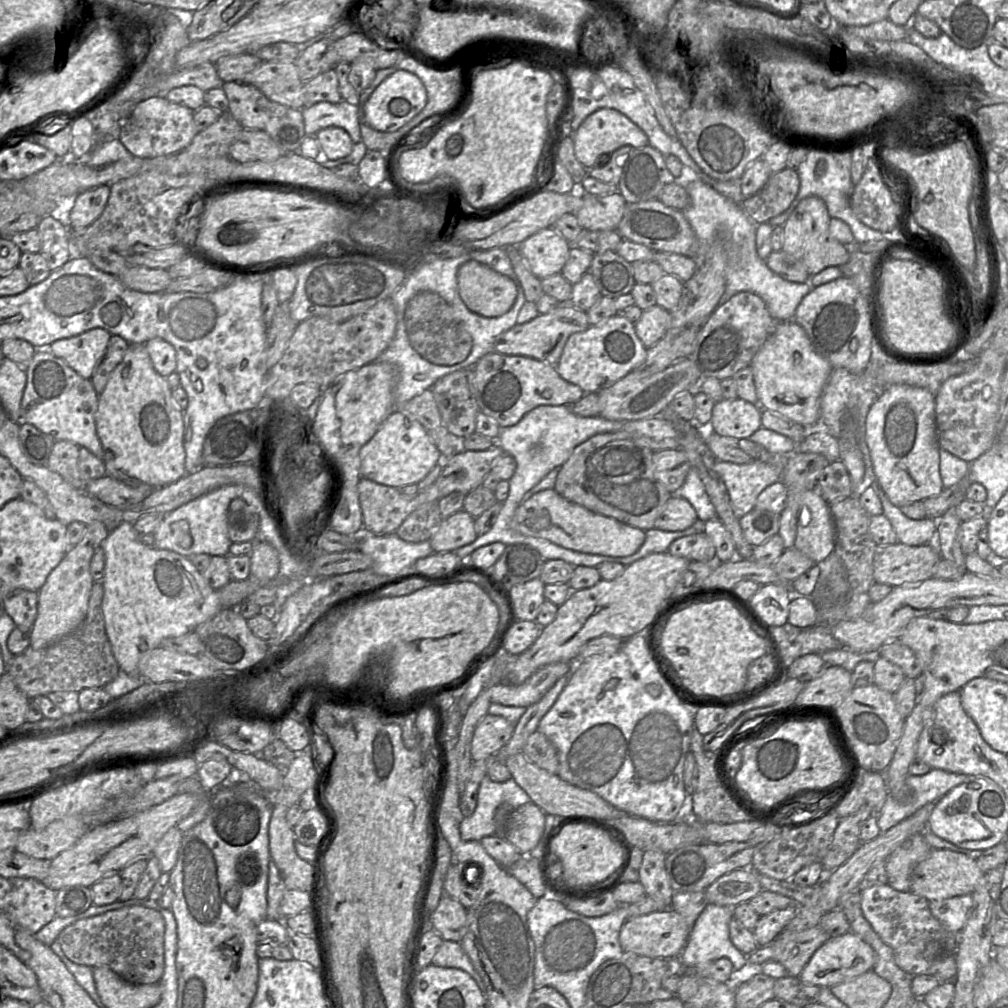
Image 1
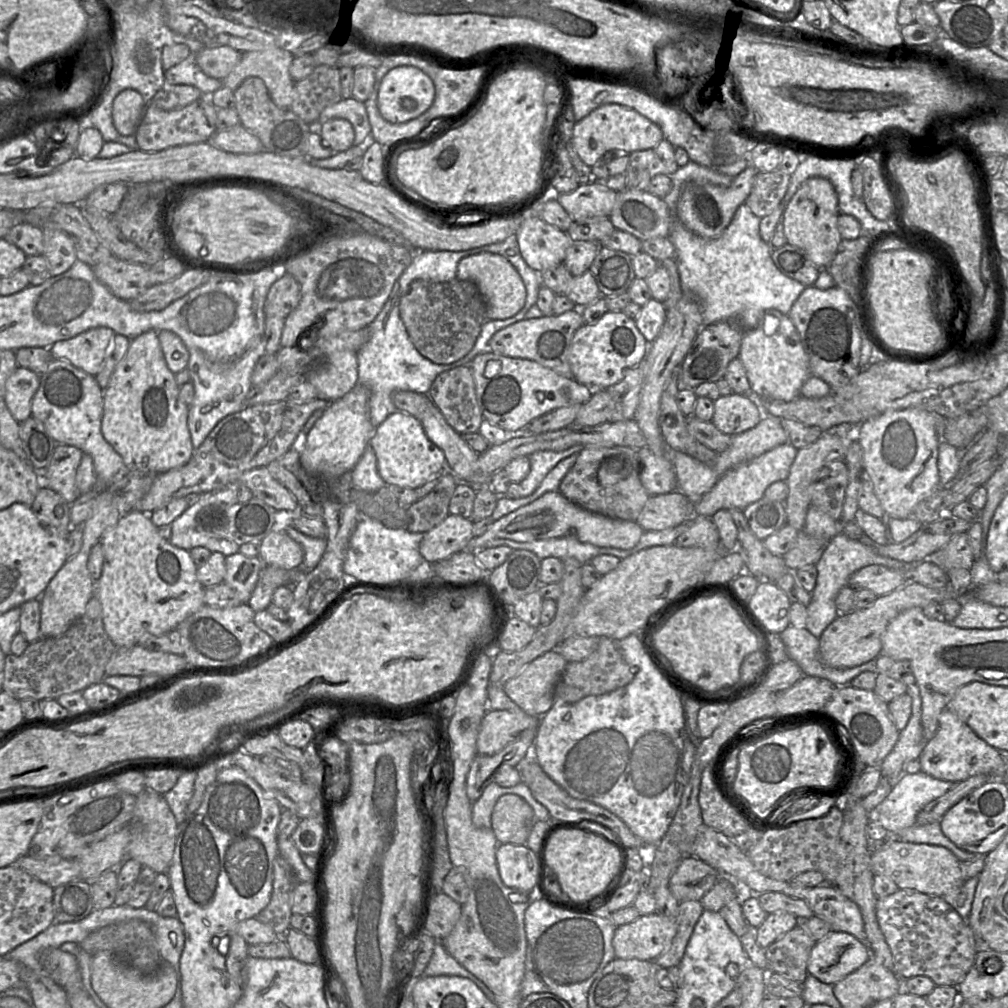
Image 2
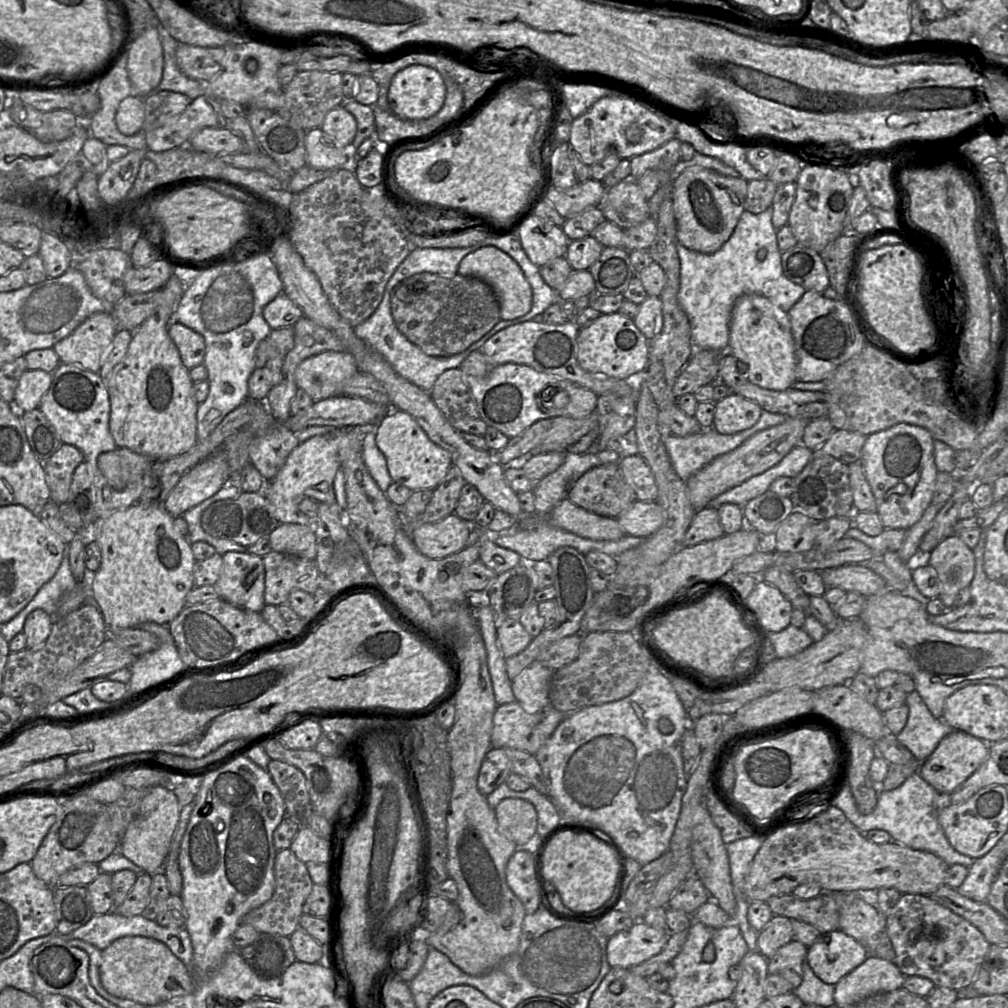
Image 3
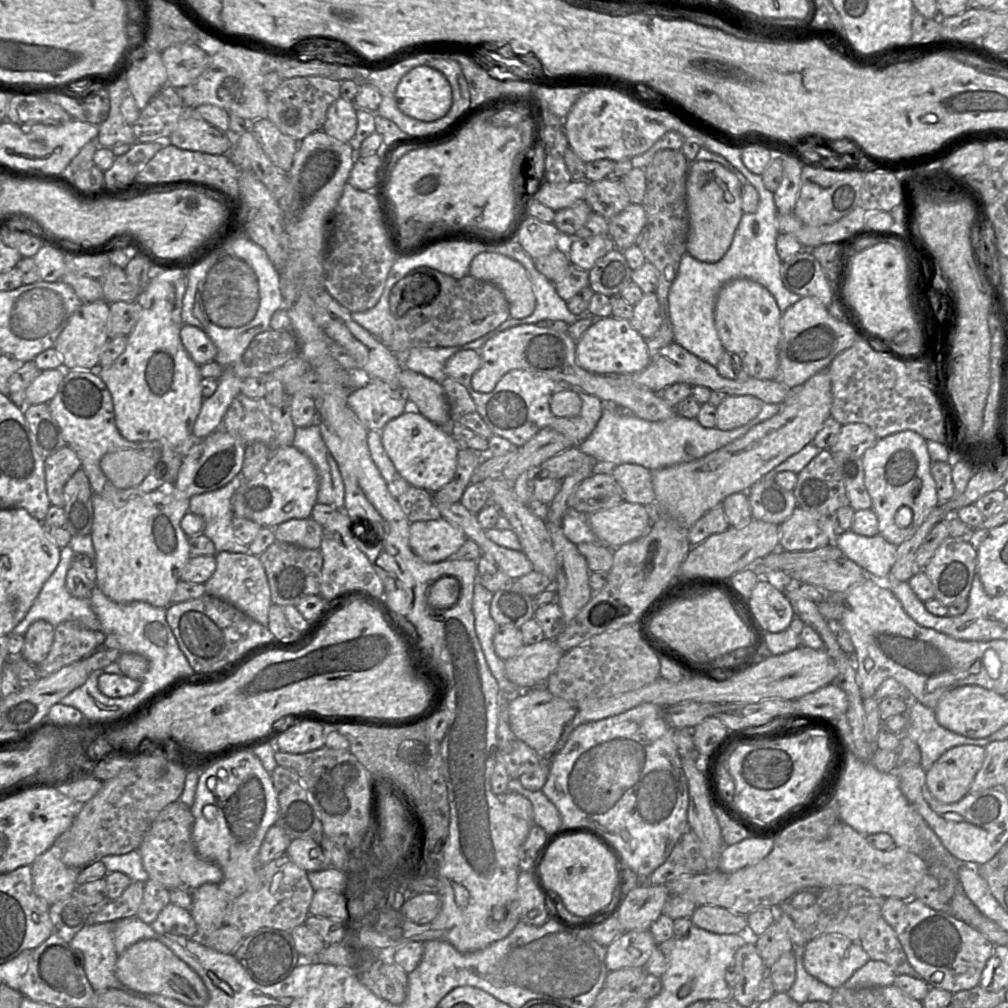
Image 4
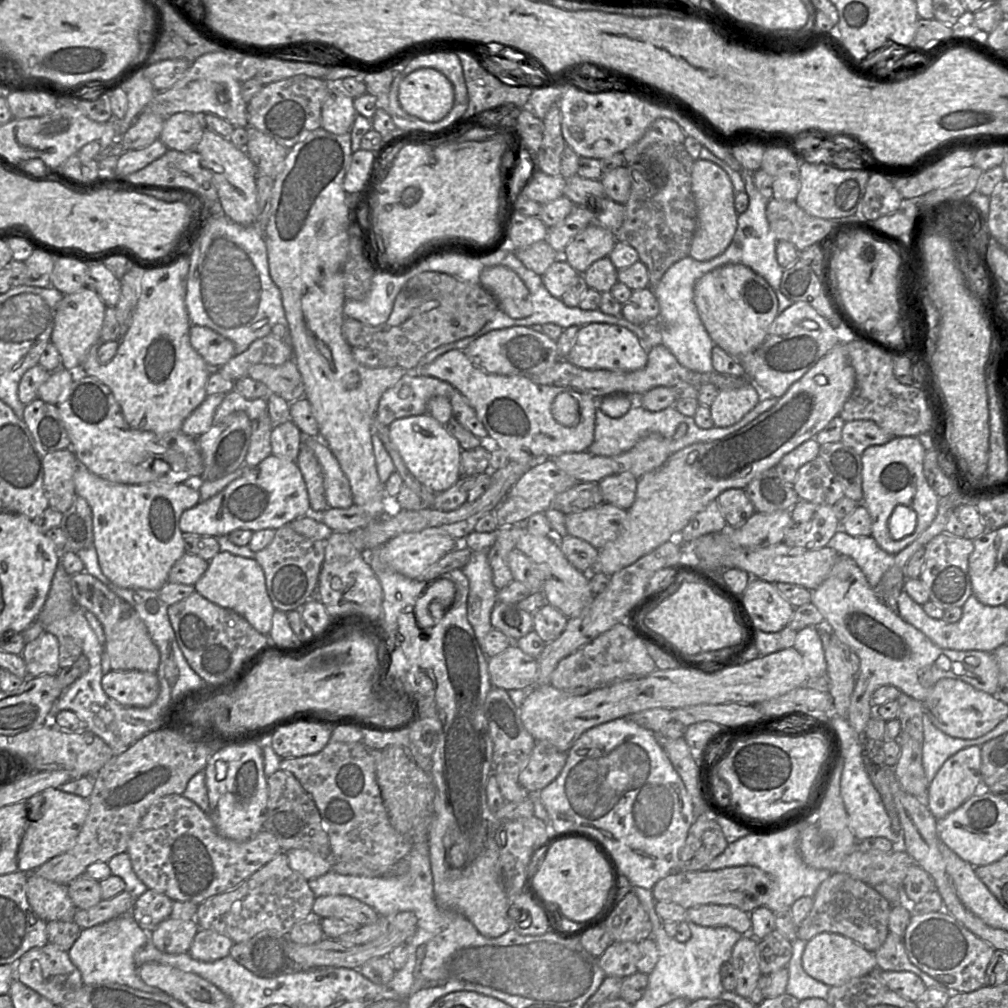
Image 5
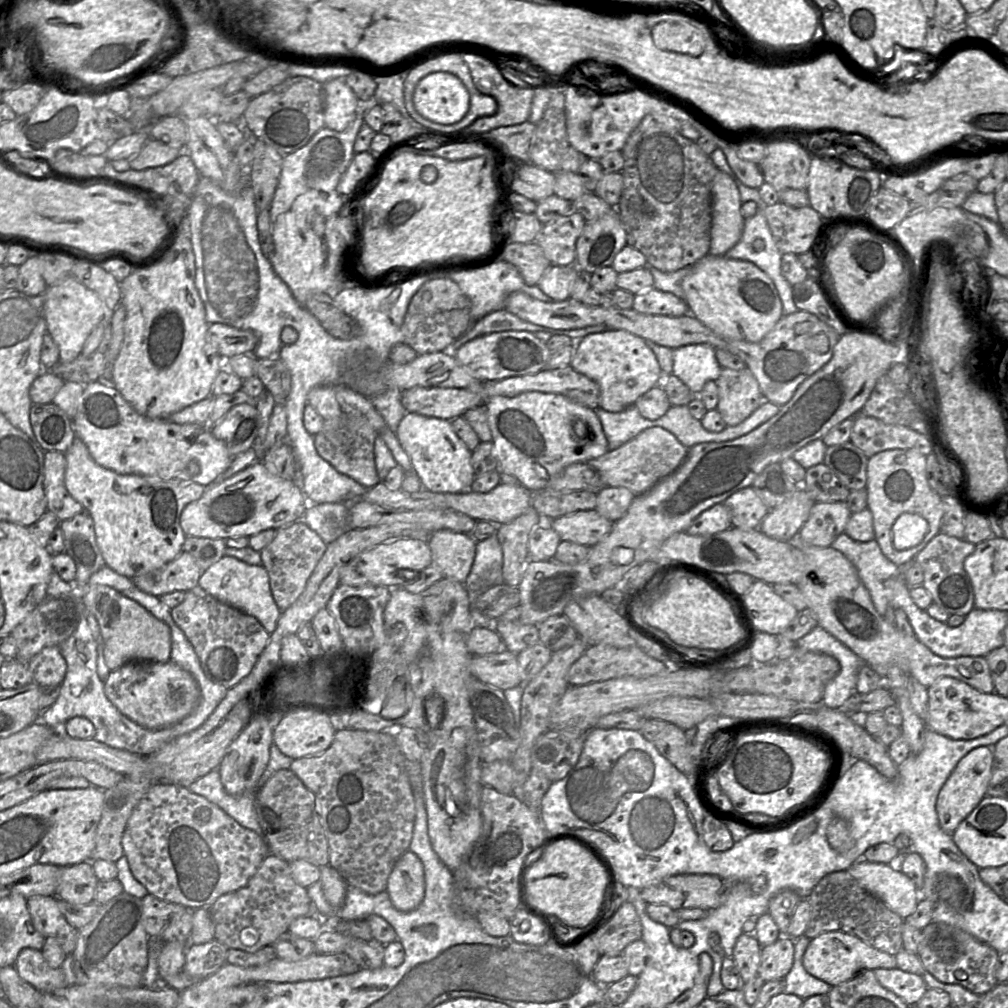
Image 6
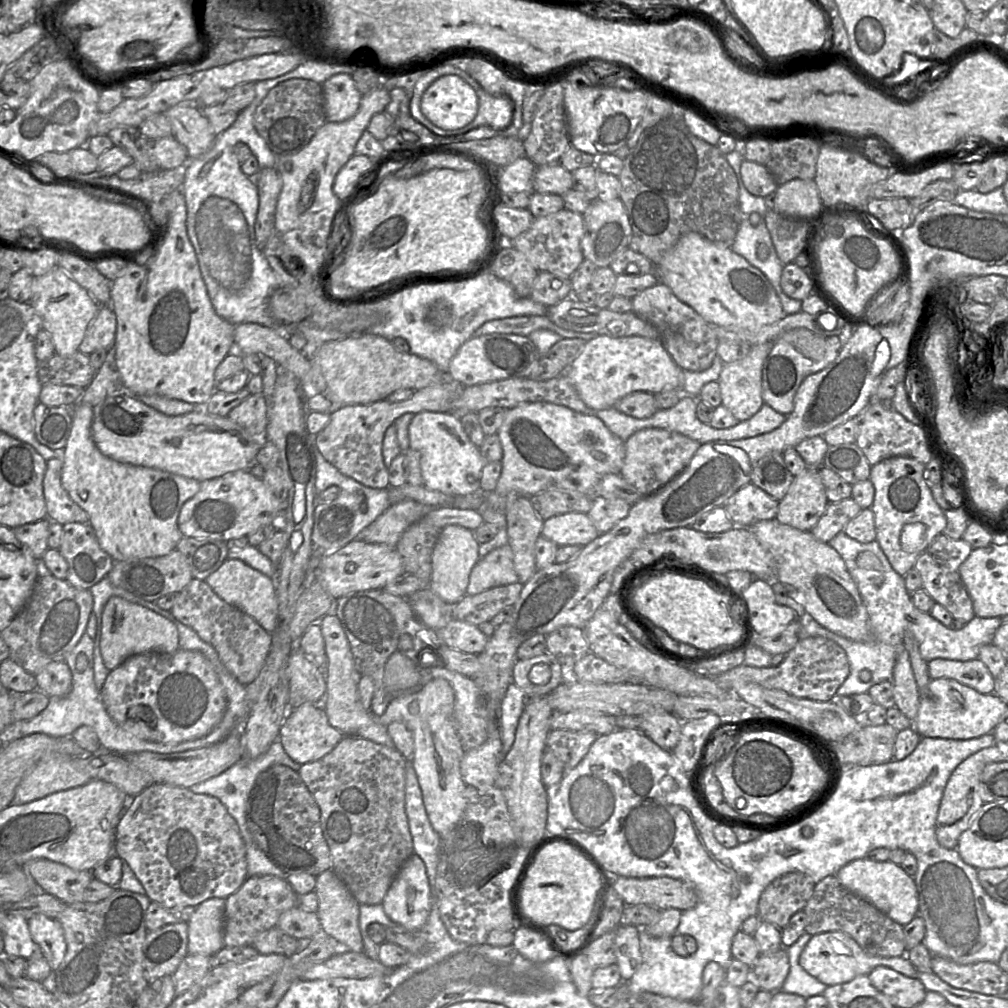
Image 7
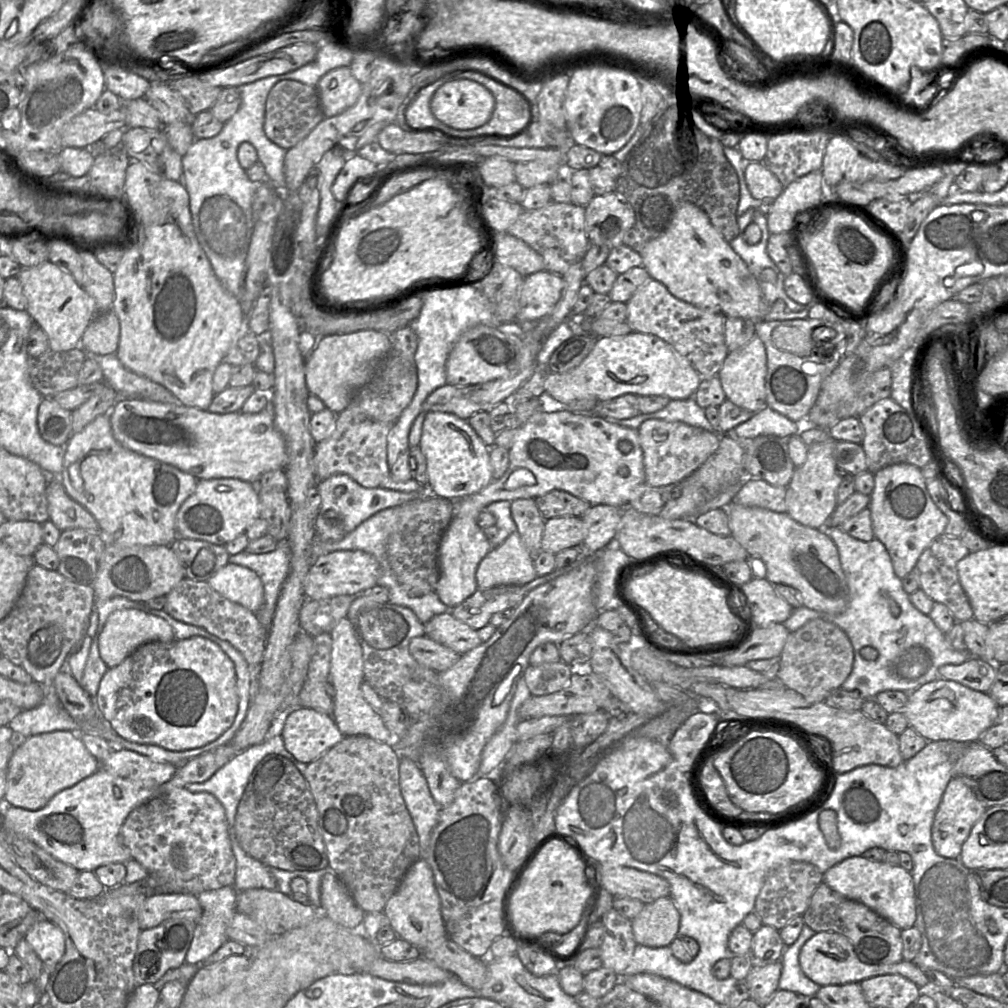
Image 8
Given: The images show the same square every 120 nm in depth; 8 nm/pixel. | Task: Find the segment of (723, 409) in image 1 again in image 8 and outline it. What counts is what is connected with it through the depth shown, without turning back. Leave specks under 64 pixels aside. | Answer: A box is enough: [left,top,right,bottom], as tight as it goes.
[717,336,767,412]

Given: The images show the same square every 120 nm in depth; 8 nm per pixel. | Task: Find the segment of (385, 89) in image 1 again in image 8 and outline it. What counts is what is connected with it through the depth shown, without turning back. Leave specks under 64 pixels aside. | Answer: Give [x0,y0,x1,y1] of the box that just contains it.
[430,80,495,130]

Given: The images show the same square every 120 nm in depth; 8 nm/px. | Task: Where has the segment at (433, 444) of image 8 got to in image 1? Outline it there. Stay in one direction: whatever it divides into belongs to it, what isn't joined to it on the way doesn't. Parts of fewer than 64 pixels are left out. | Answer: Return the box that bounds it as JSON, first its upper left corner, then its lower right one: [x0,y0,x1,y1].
[359,409,444,488]

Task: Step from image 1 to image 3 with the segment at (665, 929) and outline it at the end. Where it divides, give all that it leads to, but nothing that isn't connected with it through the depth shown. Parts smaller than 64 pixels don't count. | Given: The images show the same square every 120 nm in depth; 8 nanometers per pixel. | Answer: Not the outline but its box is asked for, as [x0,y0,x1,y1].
[607,920,669,968]

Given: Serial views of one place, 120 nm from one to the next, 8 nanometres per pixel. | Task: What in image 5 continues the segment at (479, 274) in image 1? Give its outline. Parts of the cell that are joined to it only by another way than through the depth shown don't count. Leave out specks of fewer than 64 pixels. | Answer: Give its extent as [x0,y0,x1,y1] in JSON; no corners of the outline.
[480,265,533,318]

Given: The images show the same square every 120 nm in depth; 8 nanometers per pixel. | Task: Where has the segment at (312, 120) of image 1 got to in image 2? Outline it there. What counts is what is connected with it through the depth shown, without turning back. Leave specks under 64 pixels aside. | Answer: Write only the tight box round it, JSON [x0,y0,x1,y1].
[308,97,371,146]

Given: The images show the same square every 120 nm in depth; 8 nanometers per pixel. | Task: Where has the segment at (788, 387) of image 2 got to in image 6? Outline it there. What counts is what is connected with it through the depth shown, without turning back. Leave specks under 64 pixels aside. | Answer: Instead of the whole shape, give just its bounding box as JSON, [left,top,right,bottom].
[681,254,782,342]

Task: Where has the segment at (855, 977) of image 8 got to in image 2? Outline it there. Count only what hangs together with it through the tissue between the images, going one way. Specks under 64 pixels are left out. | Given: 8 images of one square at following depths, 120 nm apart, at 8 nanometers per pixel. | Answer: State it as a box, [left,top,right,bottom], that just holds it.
[807,930,871,985]

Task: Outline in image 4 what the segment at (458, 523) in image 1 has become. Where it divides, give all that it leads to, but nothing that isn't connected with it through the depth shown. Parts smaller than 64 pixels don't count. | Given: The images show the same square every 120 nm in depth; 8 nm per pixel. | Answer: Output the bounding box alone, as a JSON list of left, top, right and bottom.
[410,516,466,563]

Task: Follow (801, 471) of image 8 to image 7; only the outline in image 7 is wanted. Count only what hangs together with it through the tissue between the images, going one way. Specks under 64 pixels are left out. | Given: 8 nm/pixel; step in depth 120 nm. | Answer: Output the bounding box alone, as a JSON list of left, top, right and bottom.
[775,467,829,531]

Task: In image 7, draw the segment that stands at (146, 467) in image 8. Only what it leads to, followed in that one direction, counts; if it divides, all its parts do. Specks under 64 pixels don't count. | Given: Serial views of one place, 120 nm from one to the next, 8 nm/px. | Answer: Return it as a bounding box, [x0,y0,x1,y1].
[59,402,200,561]

